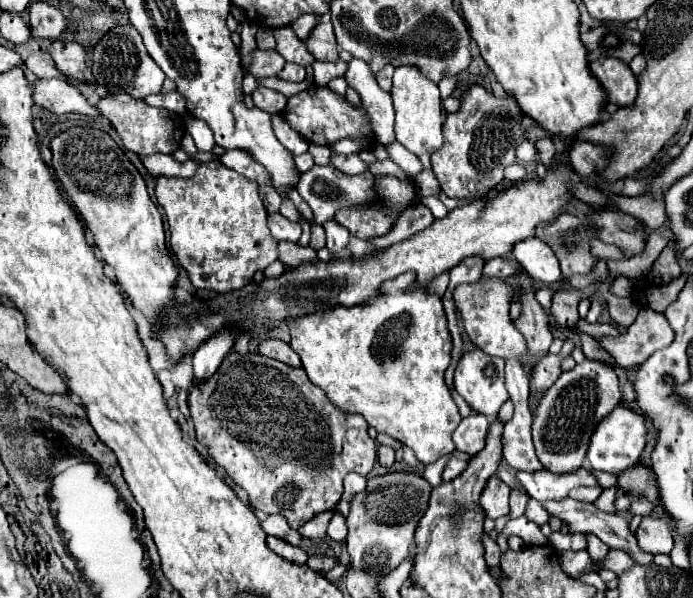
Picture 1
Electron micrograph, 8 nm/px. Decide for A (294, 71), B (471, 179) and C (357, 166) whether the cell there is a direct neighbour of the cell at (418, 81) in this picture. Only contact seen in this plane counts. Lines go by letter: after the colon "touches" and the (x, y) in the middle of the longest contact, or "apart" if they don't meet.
A: apart
B: touches (442, 142)
C: apart

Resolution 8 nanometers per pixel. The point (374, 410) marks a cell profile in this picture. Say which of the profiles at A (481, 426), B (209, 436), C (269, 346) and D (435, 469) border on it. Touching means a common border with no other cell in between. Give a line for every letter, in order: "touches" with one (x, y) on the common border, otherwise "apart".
A: touches (452, 434)
B: touches (331, 400)
C: touches (296, 354)
D: touches (438, 458)

